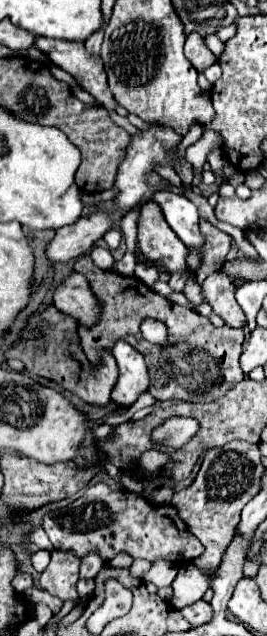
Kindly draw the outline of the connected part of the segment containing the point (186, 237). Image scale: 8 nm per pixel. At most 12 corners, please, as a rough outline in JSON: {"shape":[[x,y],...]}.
{"shape":[[163,190],[153,196],[187,248],[201,248],[197,206]]}

